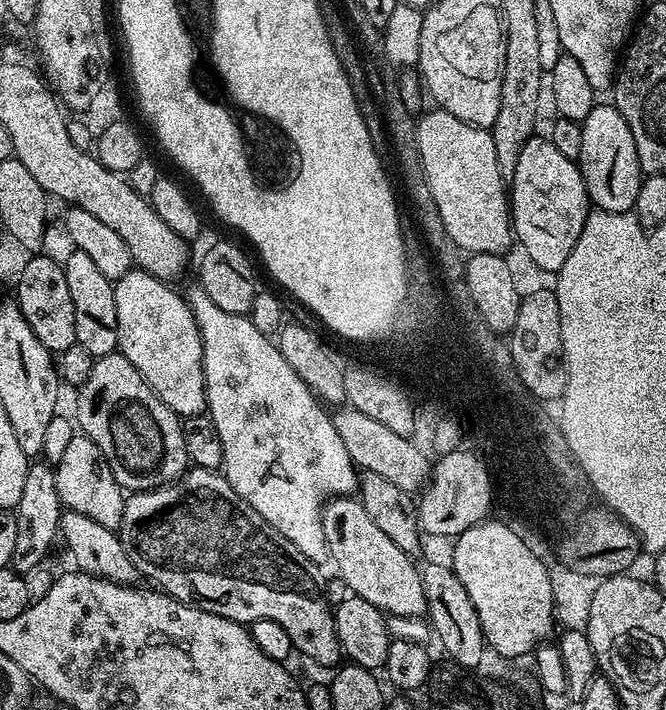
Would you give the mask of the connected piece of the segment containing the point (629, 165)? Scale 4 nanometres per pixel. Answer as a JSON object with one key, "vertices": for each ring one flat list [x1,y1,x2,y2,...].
{"vertices":[[597,103,586,114,580,125,582,150,580,151,580,173,588,191,588,199,595,207,607,212,632,212,638,198,638,186,642,179,638,150,634,146,634,134,626,126,626,118,611,103]]}

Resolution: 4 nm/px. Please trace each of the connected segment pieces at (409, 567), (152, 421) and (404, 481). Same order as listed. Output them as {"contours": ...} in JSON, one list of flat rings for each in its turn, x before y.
{"contours":[[[347,496,333,497,325,501,321,507,320,521,331,563,336,563,336,572,344,579,347,591,351,595,366,598,366,602,374,602,374,606,378,606,378,610,388,616,423,617,427,613,426,594,422,590,420,577,421,569,418,564,416,568,415,562,412,561,415,559,409,553,398,550,398,546,390,542,388,535,370,518,370,514,366,513,366,508,359,499]],[[120,351,95,357,90,378,77,392,75,423,102,450,121,488,129,493,150,492,179,480,188,471,181,417,154,394,144,375]],[[351,406,337,407,331,417,334,430,338,430,338,436,342,438,342,444,346,446,346,452,350,454,357,469,379,474,382,478,394,482,394,486,413,494,419,493,427,484,430,460,424,457,424,452,415,444,415,439,394,434,390,426,382,426,382,422,370,418,370,414,362,414,362,410]]]}

